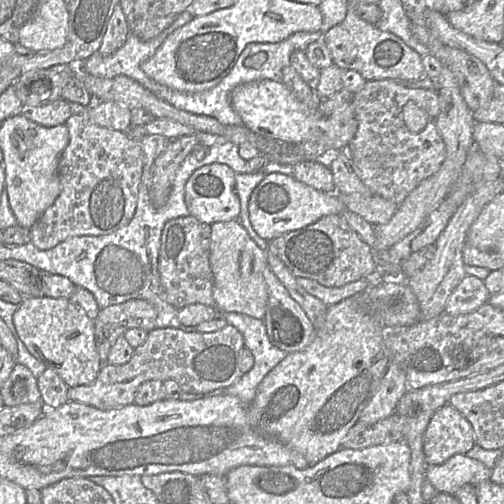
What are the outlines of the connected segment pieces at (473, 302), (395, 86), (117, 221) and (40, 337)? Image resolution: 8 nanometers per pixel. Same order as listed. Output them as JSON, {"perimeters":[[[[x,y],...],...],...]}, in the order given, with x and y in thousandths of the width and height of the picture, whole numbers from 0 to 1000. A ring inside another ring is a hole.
{"perimeters":[[[[923,546],[891,587],[881,619],[893,625],[927,623],[966,601],[970,589],[960,556]]],[[[764,157],[728,161],[718,177],[700,185],[698,204],[710,240],[710,254],[702,274],[685,296],[706,331],[706,343],[740,387],[794,409],[833,361],[873,335],[885,313],[885,292],[865,250],[865,236],[873,222],[869,187],[859,179],[810,175],[796,163]],[[812,200],[821,202],[847,224],[847,244],[841,256],[829,264],[812,260],[800,238],[800,216]]],[[[145,226],[129,248],[137,284],[115,325],[121,381],[58,456],[62,480],[79,496],[143,470],[220,464],[258,442],[272,411],[286,327],[276,280],[192,250],[163,226]]],[[[48,589],[46,597],[36,607],[36,613],[26,623],[26,641],[40,673],[50,683],[56,696],[77,716],[85,718],[91,728],[103,730],[137,770],[177,764],[188,756],[204,726],[188,679],[188,635],[179,633],[167,615],[147,603],[139,593],[101,589]]]]}

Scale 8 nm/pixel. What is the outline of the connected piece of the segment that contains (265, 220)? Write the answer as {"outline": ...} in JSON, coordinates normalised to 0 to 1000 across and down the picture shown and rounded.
{"outline":[[[538,343],[502,377],[494,403],[494,435],[506,460],[524,476],[542,474],[597,454],[649,427],[675,427],[687,417],[669,383],[627,377],[579,347]]]}

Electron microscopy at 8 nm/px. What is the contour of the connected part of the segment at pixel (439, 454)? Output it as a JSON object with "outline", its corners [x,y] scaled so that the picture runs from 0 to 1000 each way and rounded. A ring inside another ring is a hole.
{"outline":[[[885,802],[863,815],[839,869],[849,925],[873,923],[903,901],[923,901],[940,883],[938,849],[907,812]]]}

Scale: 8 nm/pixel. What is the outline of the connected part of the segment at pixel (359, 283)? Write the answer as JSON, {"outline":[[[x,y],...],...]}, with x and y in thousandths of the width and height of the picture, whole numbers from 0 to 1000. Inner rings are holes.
{"outline":[[[609,552],[587,554],[593,567],[619,587],[637,595],[649,607],[669,603],[687,591],[698,589],[718,579],[734,565],[734,552],[718,552],[679,569],[645,569]]]}

